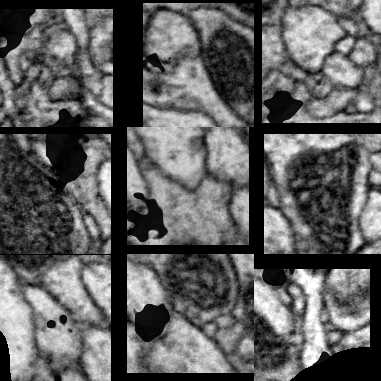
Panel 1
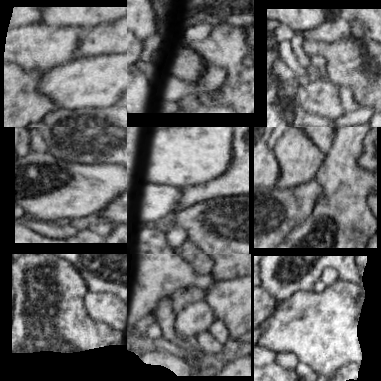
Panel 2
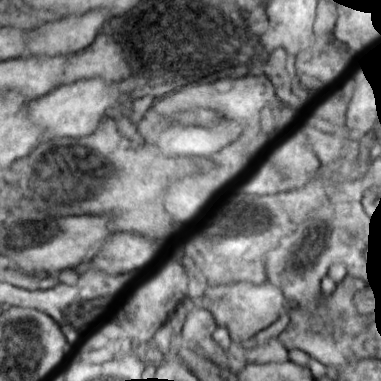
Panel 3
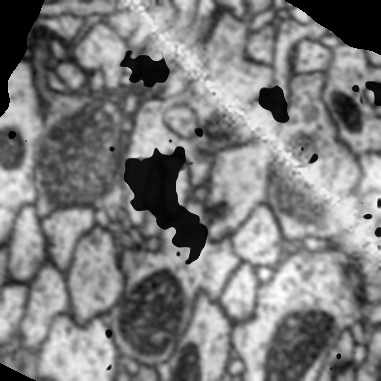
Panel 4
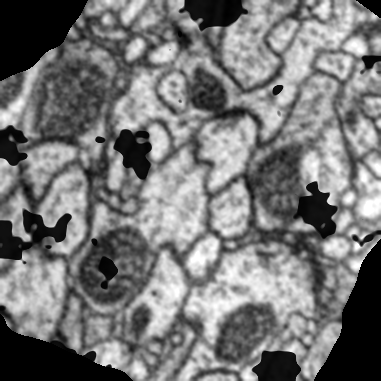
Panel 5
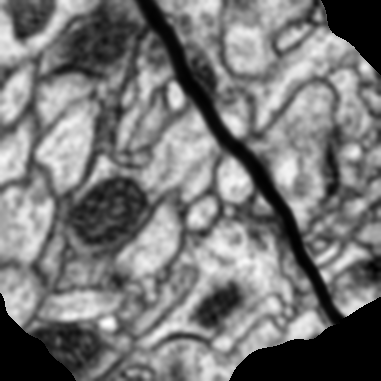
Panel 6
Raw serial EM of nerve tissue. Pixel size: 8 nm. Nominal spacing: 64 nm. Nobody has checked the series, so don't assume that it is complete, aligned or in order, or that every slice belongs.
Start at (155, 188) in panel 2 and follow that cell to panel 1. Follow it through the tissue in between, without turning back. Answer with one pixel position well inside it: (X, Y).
(231, 158)

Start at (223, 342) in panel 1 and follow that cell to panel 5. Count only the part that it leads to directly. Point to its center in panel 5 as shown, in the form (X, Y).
(97, 327)

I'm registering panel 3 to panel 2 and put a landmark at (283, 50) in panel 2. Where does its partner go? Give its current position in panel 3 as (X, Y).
(286, 76)

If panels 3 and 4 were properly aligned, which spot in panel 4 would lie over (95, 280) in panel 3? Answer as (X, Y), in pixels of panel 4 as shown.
(251, 344)

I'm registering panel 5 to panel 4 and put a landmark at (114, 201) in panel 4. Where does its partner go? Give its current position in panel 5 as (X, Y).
(94, 152)

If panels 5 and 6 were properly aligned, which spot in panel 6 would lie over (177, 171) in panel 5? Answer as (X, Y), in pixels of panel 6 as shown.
(188, 132)

